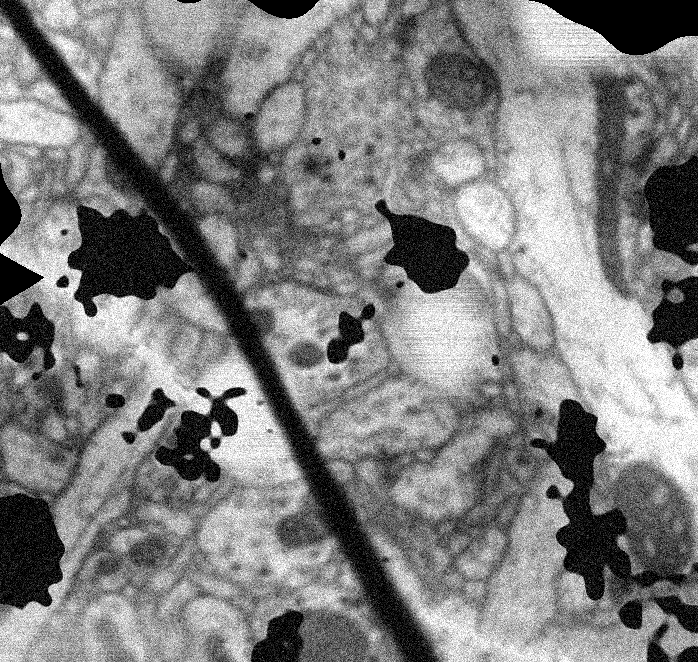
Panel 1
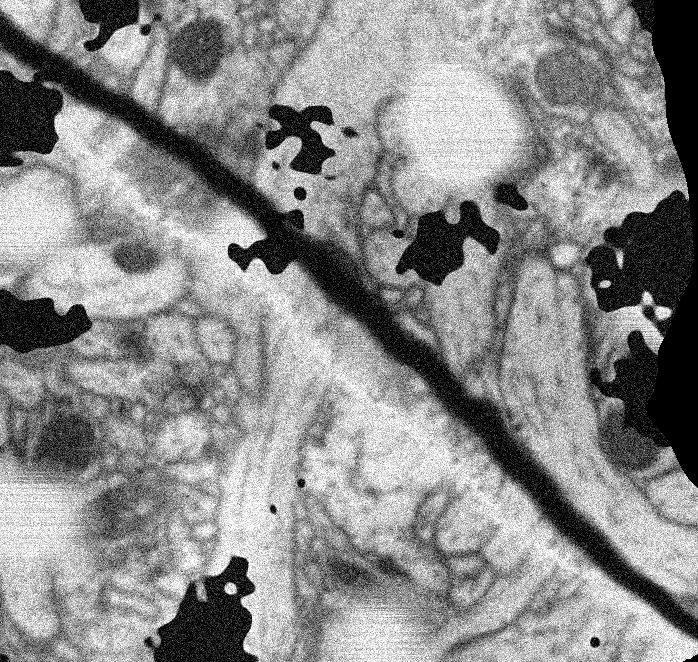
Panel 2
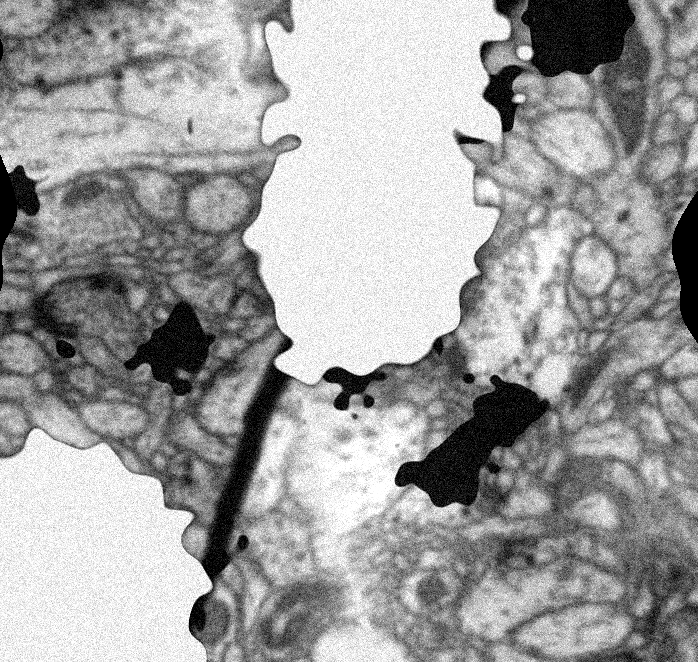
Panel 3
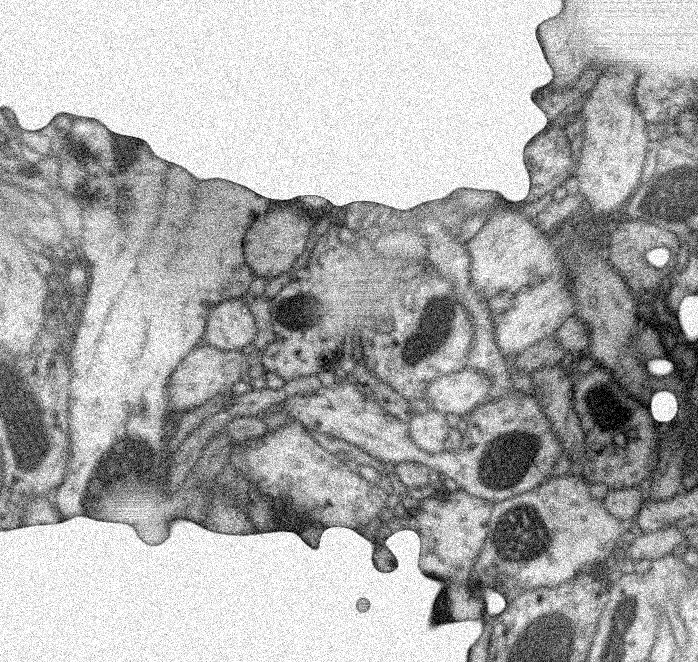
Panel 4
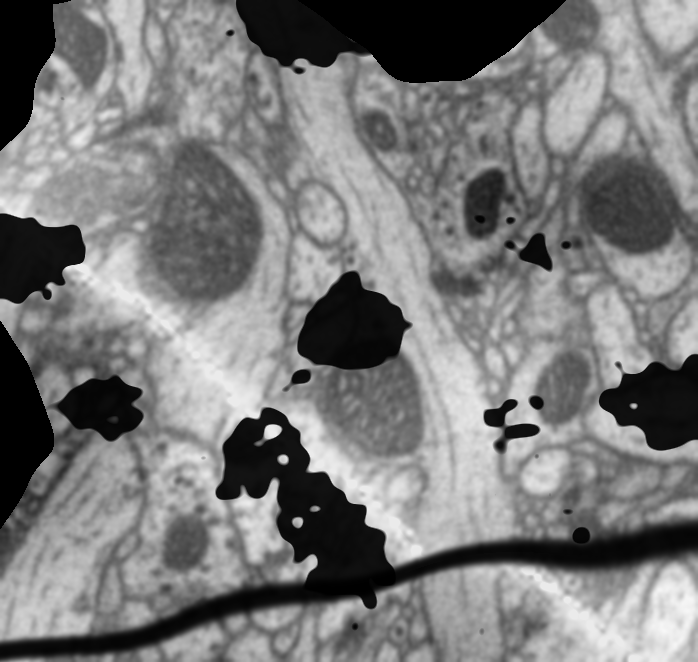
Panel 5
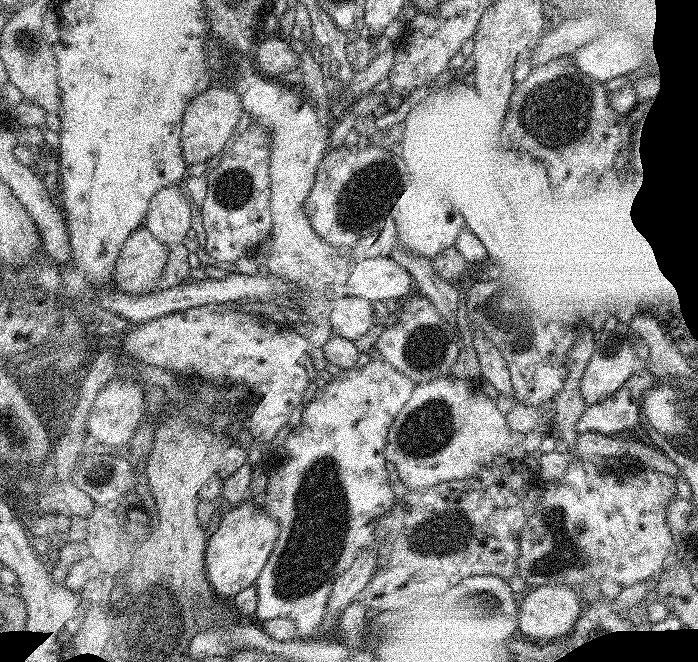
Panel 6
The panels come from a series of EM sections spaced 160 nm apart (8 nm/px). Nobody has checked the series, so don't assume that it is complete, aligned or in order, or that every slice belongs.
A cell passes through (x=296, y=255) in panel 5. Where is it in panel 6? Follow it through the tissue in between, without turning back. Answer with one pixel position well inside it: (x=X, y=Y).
(x=167, y=218)

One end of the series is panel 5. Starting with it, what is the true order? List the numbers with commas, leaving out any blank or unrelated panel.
5, 2, 3, 1, 4, 6

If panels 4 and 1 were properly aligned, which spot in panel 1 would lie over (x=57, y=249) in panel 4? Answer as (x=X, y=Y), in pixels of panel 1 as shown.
(x=665, y=261)

